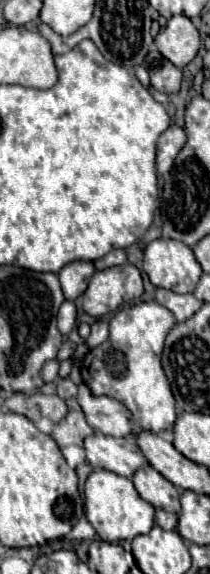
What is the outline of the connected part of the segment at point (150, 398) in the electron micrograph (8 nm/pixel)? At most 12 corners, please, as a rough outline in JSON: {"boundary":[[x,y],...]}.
{"boundary":[[123,308],[81,376],[119,400],[135,426],[173,430],[175,398],[161,366],[173,314]]}

